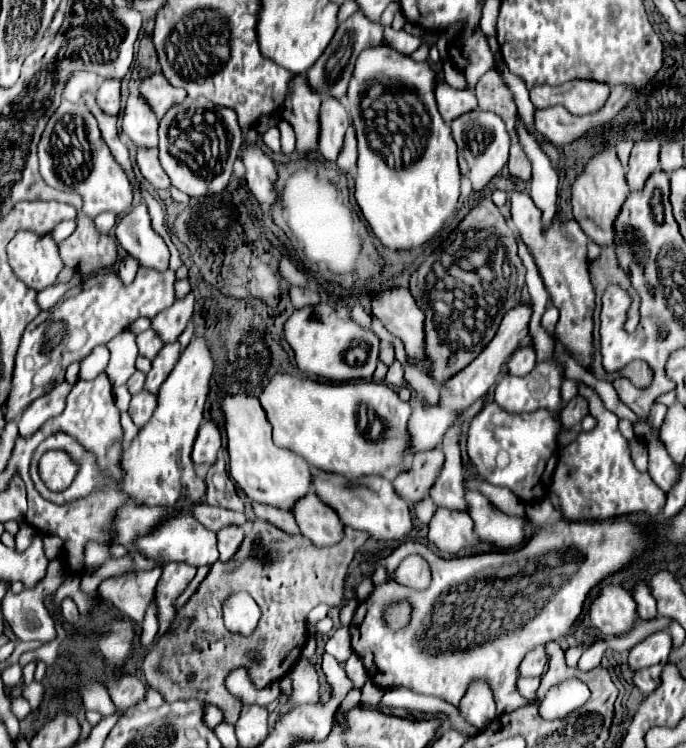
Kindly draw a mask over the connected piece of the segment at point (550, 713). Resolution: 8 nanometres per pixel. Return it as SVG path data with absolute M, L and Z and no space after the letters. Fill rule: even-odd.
M569 679L551 688L542 701L538 701L543 718L565 718L575 708L581 708L589 698L589 688L578 679Z

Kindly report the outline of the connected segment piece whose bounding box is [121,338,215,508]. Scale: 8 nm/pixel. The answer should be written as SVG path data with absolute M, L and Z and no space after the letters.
M193 338L187 348L183 348L179 362L171 370L171 376L161 384L159 388L159 406L151 420L141 428L139 436L131 442L131 446L123 452L121 466L125 468L125 484L123 490L135 498L135 502L141 502L145 506L167 506L171 508L183 494L201 500L205 494L205 482L197 476L193 460L191 460L191 448L199 430L199 424L203 422L203 404L209 394L209 382L215 370L215 360L211 358L209 346L205 338Z

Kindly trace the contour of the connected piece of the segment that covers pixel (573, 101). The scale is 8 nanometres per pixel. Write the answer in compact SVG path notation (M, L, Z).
M569 80L559 86L541 84L537 88L531 88L531 102L537 108L561 104L571 114L585 116L603 108L609 98L609 92L609 84L601 84L597 80Z

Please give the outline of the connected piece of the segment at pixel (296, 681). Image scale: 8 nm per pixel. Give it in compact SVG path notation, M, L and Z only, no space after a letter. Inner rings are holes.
M301 656L299 662L291 668L289 678L293 680L293 694L291 694L289 702L281 708L281 714L287 712L295 704L303 704L303 702L317 704L319 702L319 680L317 680L317 672L315 672L313 664L305 656Z

